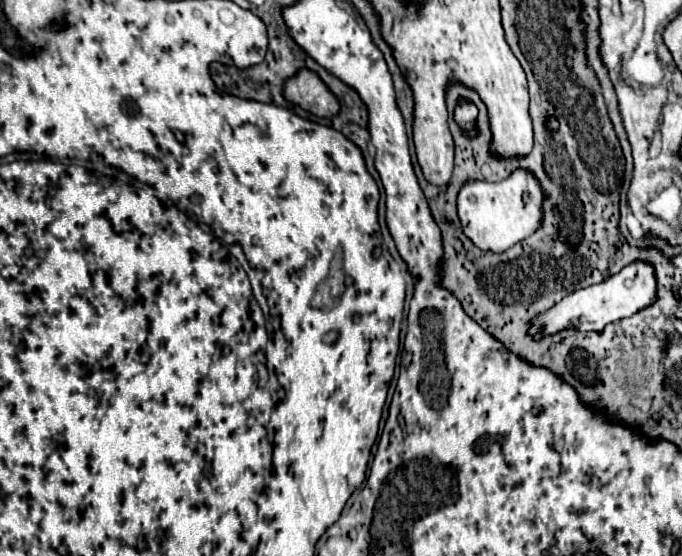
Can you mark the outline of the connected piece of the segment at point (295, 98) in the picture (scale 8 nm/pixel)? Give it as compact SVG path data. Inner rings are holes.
M299 69L293 77L285 81L283 95L289 103L317 117L333 117L339 113L339 101L329 91L329 87L311 69Z

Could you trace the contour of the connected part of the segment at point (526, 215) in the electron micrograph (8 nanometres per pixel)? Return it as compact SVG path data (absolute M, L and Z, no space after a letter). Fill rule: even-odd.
M515 169L499 183L467 183L459 193L459 219L465 235L485 251L507 251L515 243L531 237L543 221L543 201L547 199L541 183L527 169Z

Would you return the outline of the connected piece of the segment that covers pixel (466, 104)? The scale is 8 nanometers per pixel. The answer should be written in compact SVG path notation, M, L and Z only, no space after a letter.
M463 97L457 99L457 107L455 107L455 113L453 113L453 119L461 127L463 133L477 133L477 115L479 115L477 105L473 105L471 101L467 101Z

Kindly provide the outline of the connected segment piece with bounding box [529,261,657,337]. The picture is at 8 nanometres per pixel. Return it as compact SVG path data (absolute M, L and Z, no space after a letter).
M633 261L627 267L623 267L617 275L607 279L607 283L591 285L579 291L573 291L557 303L551 311L539 315L533 319L531 335L541 337L549 333L559 333L561 329L579 329L579 331L601 331L607 323L619 321L623 317L631 317L637 311L653 305L657 301L657 279L655 279L655 267L647 261Z

